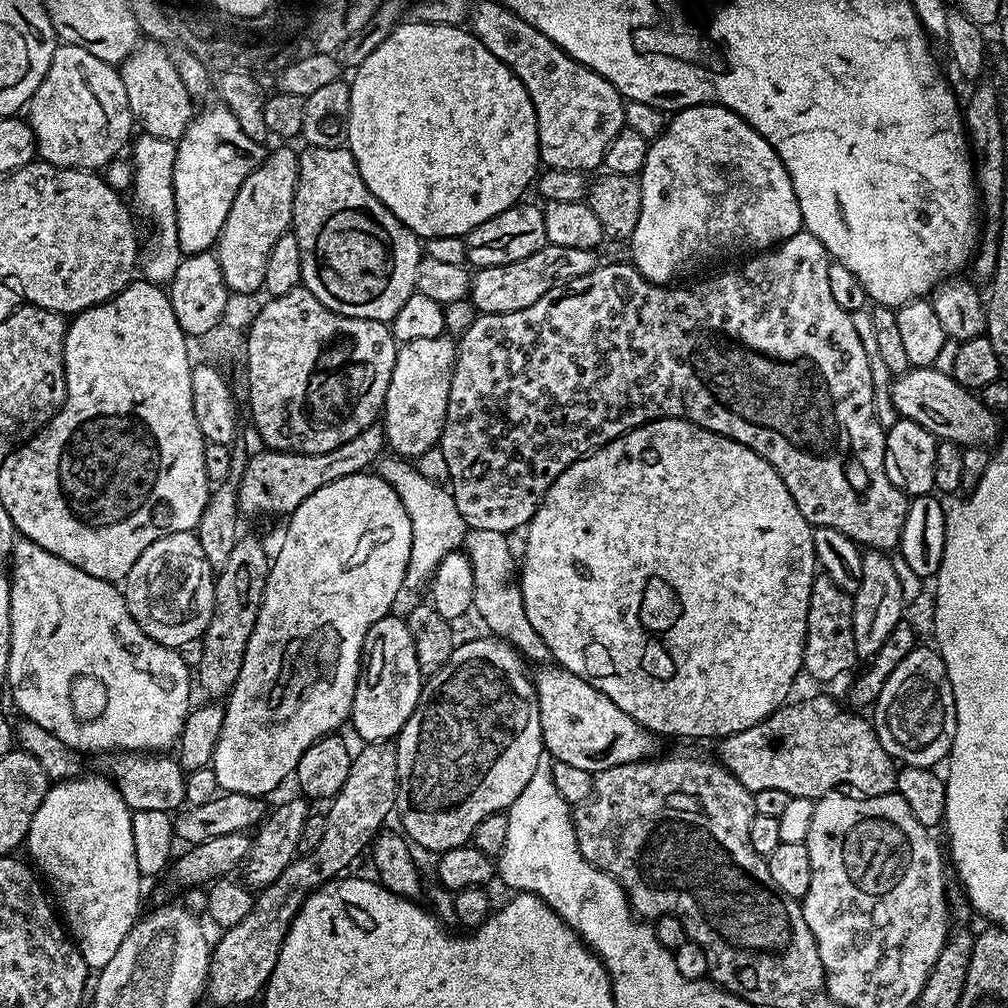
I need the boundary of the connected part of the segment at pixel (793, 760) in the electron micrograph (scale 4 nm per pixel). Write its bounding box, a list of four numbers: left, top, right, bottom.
[719,696,897,802]

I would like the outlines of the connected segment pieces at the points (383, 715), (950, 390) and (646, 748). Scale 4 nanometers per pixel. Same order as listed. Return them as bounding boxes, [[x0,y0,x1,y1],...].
[[350,614,422,742],[892,367,997,446],[534,666,661,774]]

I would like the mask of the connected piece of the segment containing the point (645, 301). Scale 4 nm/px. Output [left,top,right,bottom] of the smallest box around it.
[438,230,909,552]

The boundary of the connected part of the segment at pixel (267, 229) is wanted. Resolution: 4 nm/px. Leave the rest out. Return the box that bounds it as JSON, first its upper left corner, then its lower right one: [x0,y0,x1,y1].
[214,146,300,296]

